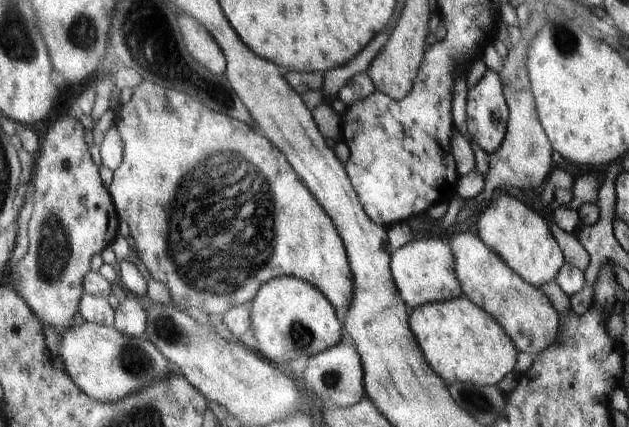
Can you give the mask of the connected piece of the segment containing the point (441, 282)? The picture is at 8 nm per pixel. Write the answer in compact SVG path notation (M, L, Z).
M437 235L413 238L402 248L395 250L392 271L397 289L410 308L464 296L454 272L454 258L452 258L448 240L440 239Z

